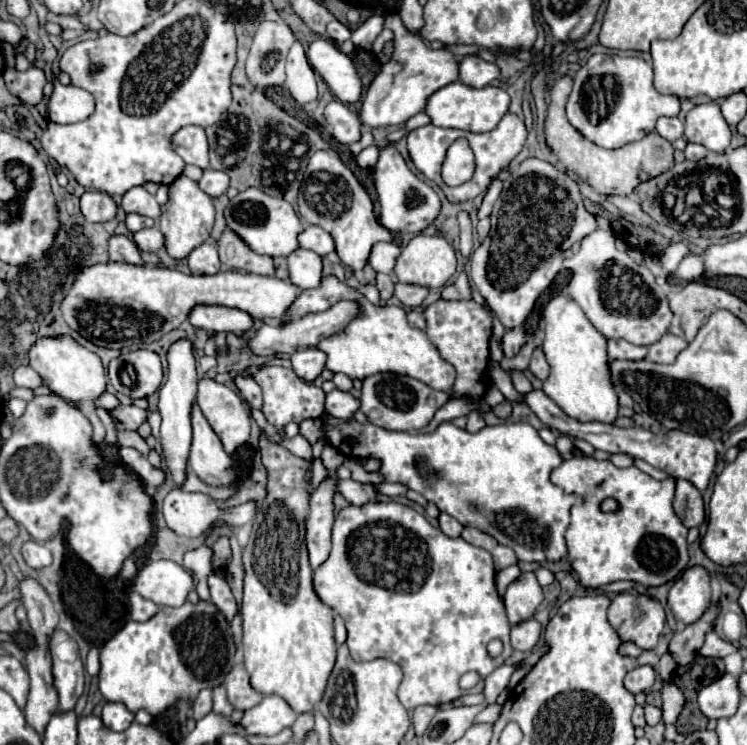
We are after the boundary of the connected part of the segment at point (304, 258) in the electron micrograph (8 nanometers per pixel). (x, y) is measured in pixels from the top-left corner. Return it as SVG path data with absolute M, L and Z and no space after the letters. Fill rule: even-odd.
M297 248L289 254L289 274L291 284L303 290L317 288L323 280L323 258L317 252Z

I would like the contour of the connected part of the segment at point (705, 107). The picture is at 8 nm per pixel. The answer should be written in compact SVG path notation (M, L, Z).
M705 102L695 106L685 120L685 138L695 144L703 144L707 150L725 152L731 144L731 128L723 120L717 102Z

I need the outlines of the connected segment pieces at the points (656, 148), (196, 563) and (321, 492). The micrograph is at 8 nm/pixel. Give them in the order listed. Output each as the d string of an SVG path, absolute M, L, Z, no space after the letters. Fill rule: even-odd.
M561 76L551 86L551 102L549 102L547 118L545 118L547 146L555 152L555 156L561 160L561 164L569 172L583 178L599 194L625 196L625 194L631 194L633 188L639 182L649 180L653 176L659 176L661 172L671 168L671 164L673 164L673 146L671 146L669 140L661 138L655 130L649 132L645 138L641 138L637 142L631 142L631 144L625 144L617 150L601 148L601 146L593 144L591 140L587 140L583 134L579 134L565 116L565 104L567 104L567 98L571 94L571 88L573 88L573 80L569 76Z
M199 548L199 550L193 550L185 556L185 564L183 564L187 570L191 570L199 580L201 578L207 578L213 570L211 570L211 550L209 548Z
M335 472L335 476L327 476L311 496L311 512L309 512L309 518L307 518L307 548L309 548L309 560L311 560L313 570L319 568L331 552L331 524L335 520L335 514L333 514L335 480L339 480L337 472Z

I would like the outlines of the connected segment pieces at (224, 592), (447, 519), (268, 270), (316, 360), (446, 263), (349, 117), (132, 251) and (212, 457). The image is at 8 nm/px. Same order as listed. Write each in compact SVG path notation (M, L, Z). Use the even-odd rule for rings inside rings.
M211 574L209 576L209 588L211 588L211 602L223 612L227 622L231 622L233 616L237 614L237 604L235 604L235 598L233 598L227 582L221 576Z
M449 514L439 516L439 528L443 530L443 534L447 534L451 538L459 538L461 532L463 532L463 526L455 518L451 518Z
M225 230L221 240L219 240L219 256L221 256L221 262L231 270L243 270L243 272L265 274L265 276L273 276L275 274L273 258L255 254L231 230Z
M303 348L291 354L293 370L297 372L299 378L307 382L313 382L323 372L325 360L327 360L327 354L319 348Z
M417 234L401 250L393 272L399 282L439 288L455 274L455 268L455 250L443 236Z
M333 100L325 108L325 118L331 128L331 136L341 144L353 144L361 140L361 120L339 100Z
M111 236L109 240L109 258L111 262L127 262L127 264L145 264L139 248L125 236Z
M199 404L191 408L193 444L189 452L189 468L211 486L229 486L235 480L235 464L231 456L223 450L221 440L211 430L207 418L203 416Z

